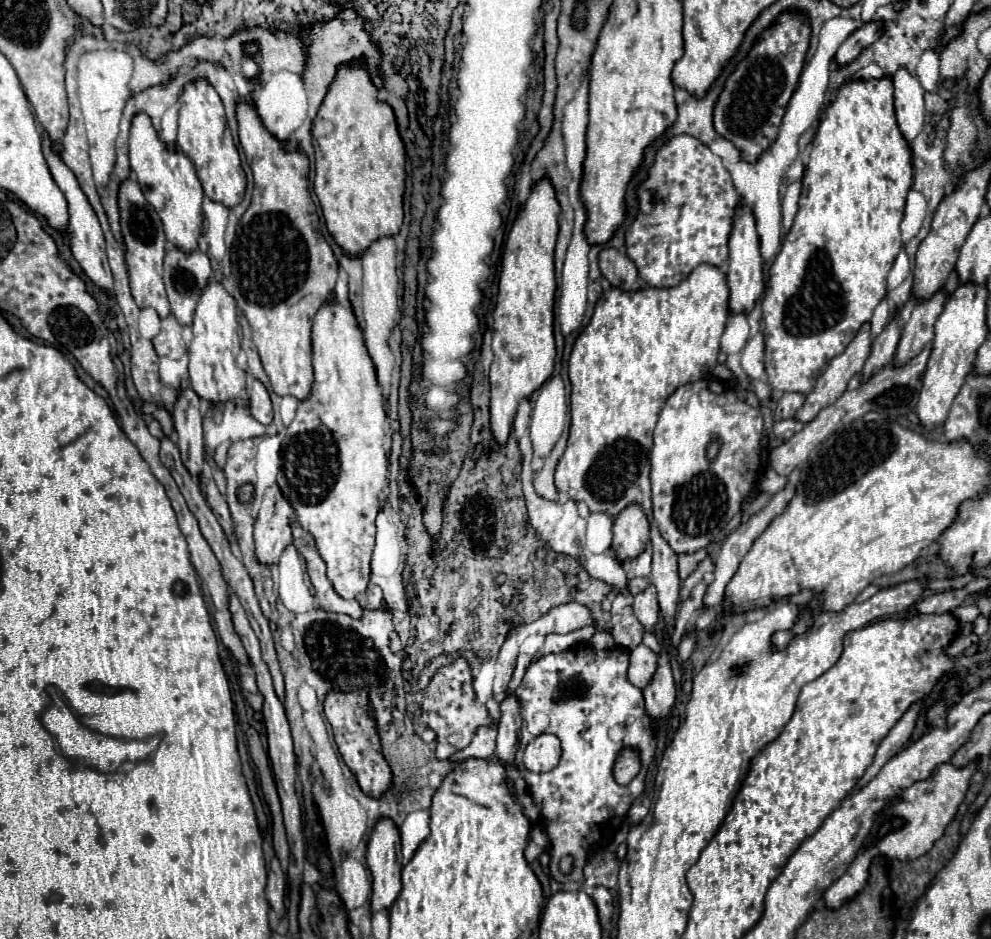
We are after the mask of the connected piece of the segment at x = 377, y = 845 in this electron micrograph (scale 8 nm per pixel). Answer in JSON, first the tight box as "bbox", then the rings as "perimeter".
{"bbox":[367,822,401,912],"perimeter":[[[379,822],[367,846],[367,866],[373,878],[371,912],[389,910],[401,892],[401,836],[395,822]]]}

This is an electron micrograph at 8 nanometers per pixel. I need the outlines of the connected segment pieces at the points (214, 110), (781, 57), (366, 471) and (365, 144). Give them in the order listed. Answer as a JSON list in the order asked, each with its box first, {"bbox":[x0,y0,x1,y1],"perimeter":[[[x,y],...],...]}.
[{"bbox":[177,80,247,208],"perimeter":[[[197,80],[185,88],[181,100],[185,104],[179,110],[179,134],[177,134],[179,148],[193,162],[197,176],[203,184],[205,196],[227,208],[237,206],[245,196],[247,178],[241,168],[239,152],[227,128],[227,120],[219,96],[215,94],[213,86],[209,86],[205,80]]]},{"bbox":[713,14,811,162],"perimeter":[[[783,14],[783,18],[779,18],[779,22],[775,22],[775,26],[771,26],[763,38],[759,38],[749,56],[737,64],[735,72],[727,78],[725,90],[715,106],[713,122],[715,130],[733,142],[747,162],[755,162],[759,150],[765,150],[775,140],[787,102],[797,88],[809,38],[811,28],[807,22],[803,22],[803,18],[799,18],[799,14]]]},{"bbox":[277,300,387,598],"perimeter":[[[337,300],[325,304],[313,320],[313,368],[315,368],[315,382],[313,382],[311,396],[307,400],[299,402],[297,416],[289,424],[285,440],[281,444],[281,474],[277,474],[277,484],[279,484],[285,500],[295,510],[295,522],[315,538],[317,552],[321,554],[321,558],[327,564],[327,578],[333,582],[335,592],[343,598],[357,598],[359,594],[363,594],[363,590],[367,590],[367,584],[369,584],[371,552],[373,552],[373,546],[375,546],[375,516],[383,506],[383,488],[387,486],[387,478],[385,478],[387,476],[387,460],[385,460],[385,452],[383,452],[383,436],[385,436],[383,426],[387,422],[387,414],[385,414],[385,406],[383,406],[383,394],[381,394],[379,382],[375,378],[375,368],[371,366],[371,358],[367,358],[363,332],[357,326],[357,318],[355,318],[351,308],[343,308]]]},{"bbox":[313,62,405,256],"perimeter":[[[355,62],[355,70],[339,70],[339,82],[331,86],[319,114],[313,122],[315,148],[315,180],[313,190],[319,198],[329,234],[341,246],[343,254],[361,256],[375,240],[397,236],[403,224],[403,192],[405,192],[405,146],[395,126],[391,106],[377,100],[377,88],[369,80],[365,62]]]}]

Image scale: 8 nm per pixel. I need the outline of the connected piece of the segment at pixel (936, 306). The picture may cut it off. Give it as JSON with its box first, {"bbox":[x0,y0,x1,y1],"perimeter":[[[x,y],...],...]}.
{"bbox":[893,290,945,366],"perimeter":[[[941,290],[931,300],[919,302],[913,308],[911,320],[907,322],[901,334],[901,340],[895,352],[895,360],[893,360],[895,366],[903,366],[909,360],[913,360],[923,350],[923,346],[933,340],[933,326],[939,314],[943,312],[943,300],[945,300],[945,294]]]}

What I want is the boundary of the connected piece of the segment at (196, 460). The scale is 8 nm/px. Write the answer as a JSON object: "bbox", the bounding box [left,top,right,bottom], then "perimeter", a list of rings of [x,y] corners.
{"bbox":[173,388,203,478],"perimeter":[[[187,388],[179,394],[173,416],[175,416],[175,430],[177,430],[177,446],[181,452],[181,460],[191,476],[201,478],[203,474],[203,430],[201,430],[201,414],[199,414],[199,396]]]}

